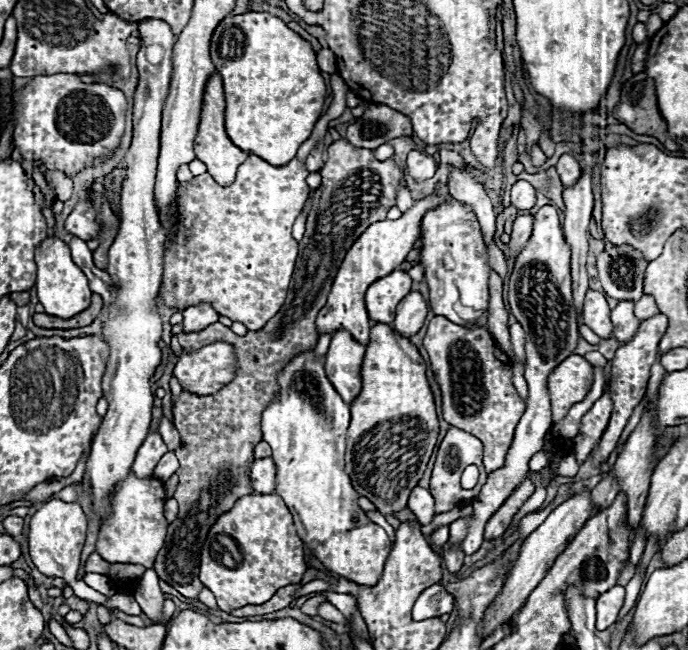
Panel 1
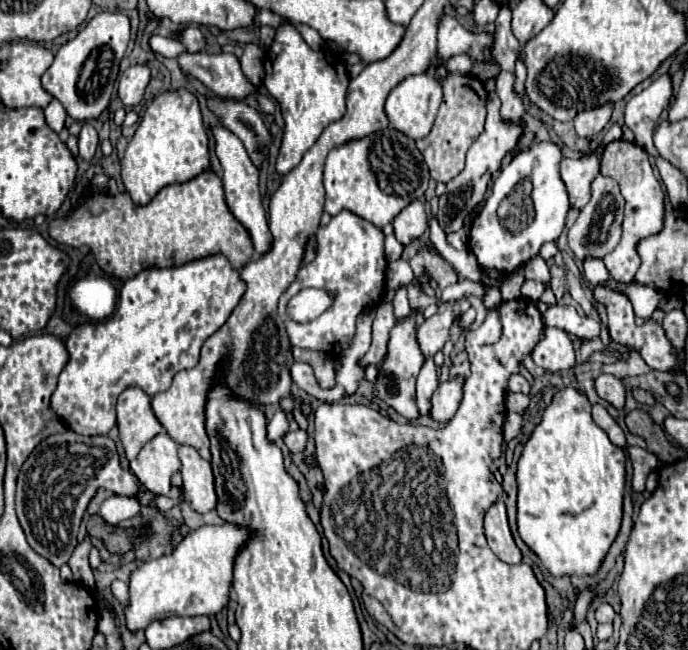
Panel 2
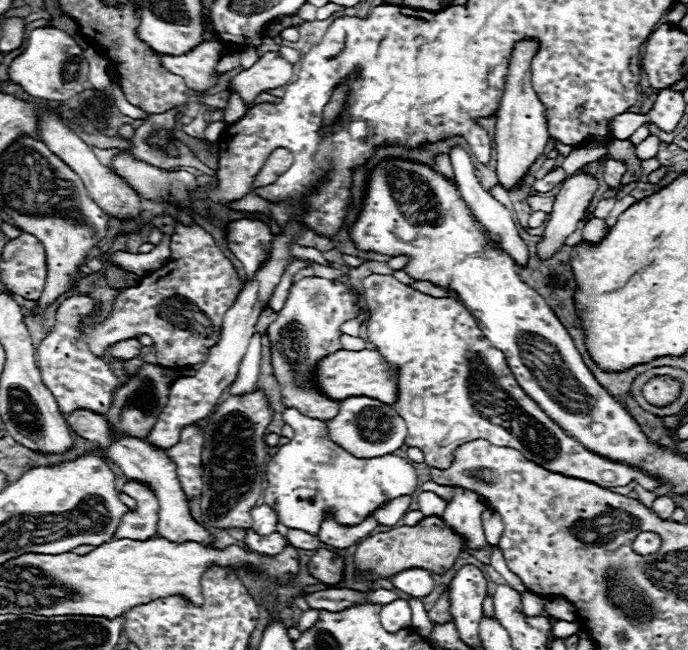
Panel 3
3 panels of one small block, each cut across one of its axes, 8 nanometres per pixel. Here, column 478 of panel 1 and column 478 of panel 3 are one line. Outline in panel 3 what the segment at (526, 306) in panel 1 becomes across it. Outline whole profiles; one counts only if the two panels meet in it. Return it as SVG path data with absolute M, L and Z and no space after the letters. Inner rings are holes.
M460 486L452 488L454 488L454 498L448 502L442 520L446 520L446 524L458 528L458 532L466 536L468 540L466 548L484 548L486 538L482 532L482 512L488 508L484 496Z

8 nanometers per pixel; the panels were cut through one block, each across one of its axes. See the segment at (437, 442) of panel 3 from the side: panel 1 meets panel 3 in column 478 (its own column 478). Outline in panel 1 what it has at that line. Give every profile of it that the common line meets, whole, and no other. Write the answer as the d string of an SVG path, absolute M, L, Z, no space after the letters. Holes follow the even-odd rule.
M444 316L430 320L424 348L428 350L436 382L442 390L444 420L482 440L486 472L502 468L514 438L514 428L526 410L526 402L512 386L510 358L498 348L486 328L458 326Z

